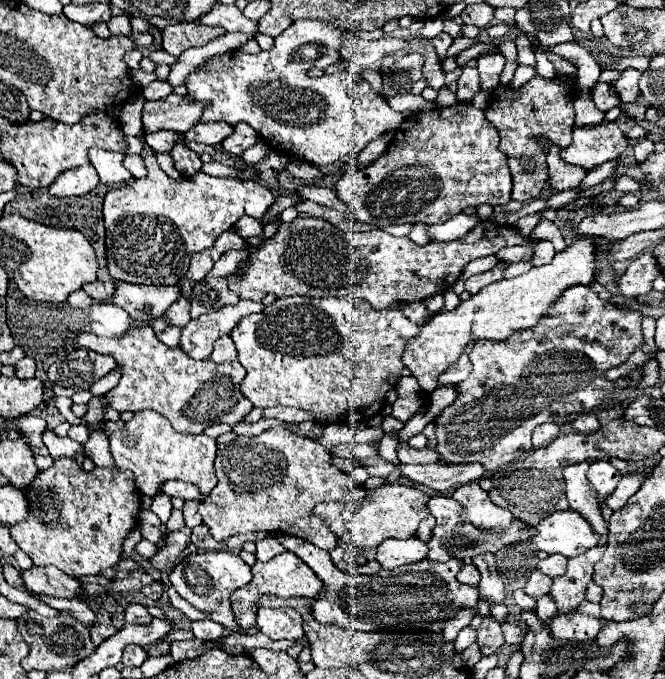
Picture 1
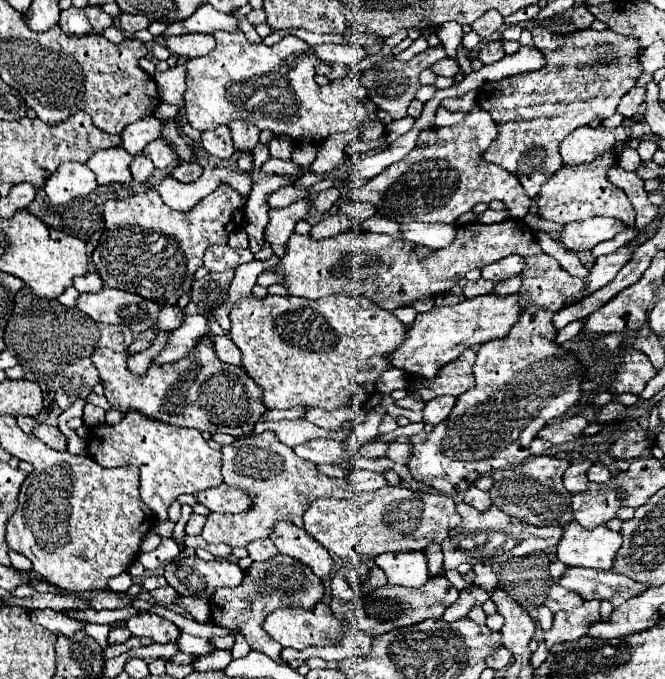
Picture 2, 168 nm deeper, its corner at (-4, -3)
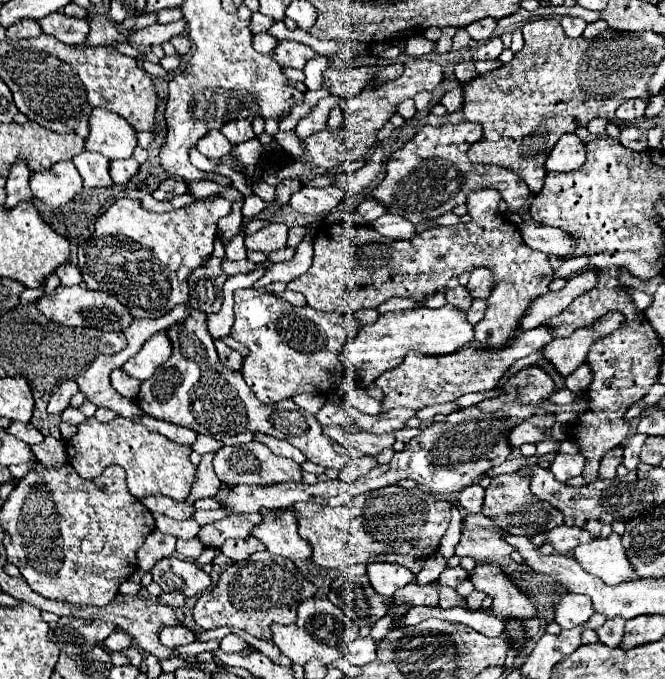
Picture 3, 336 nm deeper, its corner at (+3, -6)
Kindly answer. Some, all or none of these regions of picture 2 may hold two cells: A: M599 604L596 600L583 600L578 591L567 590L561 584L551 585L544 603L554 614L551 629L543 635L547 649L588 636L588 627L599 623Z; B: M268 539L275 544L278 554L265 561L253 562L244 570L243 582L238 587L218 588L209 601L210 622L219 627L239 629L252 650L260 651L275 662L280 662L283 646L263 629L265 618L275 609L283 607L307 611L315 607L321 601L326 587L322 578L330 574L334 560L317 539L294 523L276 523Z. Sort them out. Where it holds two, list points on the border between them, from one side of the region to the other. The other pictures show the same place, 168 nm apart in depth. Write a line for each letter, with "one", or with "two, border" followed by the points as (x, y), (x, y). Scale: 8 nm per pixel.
A: two, border (584, 601), (574, 608), (566, 611), (557, 611), (554, 614)
B: two, border (278, 554), (288, 554), (301, 560), (321, 578)

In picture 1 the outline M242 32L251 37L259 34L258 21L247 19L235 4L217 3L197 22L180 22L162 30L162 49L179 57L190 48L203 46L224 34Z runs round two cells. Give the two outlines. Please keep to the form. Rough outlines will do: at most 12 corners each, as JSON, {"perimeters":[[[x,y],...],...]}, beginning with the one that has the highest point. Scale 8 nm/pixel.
{"perimeters":[[[217,3],[197,22],[229,33],[259,34],[235,4]],[[198,22],[163,28],[162,49],[179,57],[227,34]]]}

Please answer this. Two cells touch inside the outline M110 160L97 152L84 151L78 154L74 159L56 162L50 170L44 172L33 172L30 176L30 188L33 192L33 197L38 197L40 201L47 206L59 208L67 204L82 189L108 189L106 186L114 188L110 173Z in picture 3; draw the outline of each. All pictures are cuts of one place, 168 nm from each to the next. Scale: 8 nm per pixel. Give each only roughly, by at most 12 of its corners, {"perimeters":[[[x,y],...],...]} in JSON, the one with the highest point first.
{"perimeters":[[[84,151],[71,160],[85,189],[114,188],[110,160]],[[70,160],[31,173],[33,197],[54,208],[84,189]]]}

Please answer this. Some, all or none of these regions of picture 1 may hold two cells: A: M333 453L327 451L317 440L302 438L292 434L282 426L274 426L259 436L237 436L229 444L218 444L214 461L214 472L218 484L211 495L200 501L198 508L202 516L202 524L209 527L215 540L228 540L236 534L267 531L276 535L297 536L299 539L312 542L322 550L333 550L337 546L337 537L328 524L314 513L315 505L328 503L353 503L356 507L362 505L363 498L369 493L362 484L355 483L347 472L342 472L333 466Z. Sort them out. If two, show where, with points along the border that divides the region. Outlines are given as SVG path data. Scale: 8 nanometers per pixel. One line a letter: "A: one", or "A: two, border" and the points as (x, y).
A: one

